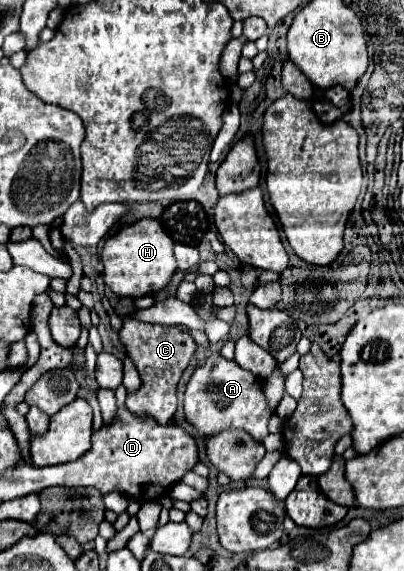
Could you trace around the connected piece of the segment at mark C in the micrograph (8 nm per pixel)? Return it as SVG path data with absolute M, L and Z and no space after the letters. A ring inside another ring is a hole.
M132 316L124 318L120 342L124 344L126 354L130 356L142 378L140 390L126 398L126 408L134 416L150 416L158 424L168 424L176 412L176 384L190 364L192 356L196 354L196 342L192 340L190 332L184 332L182 328L146 324Z

